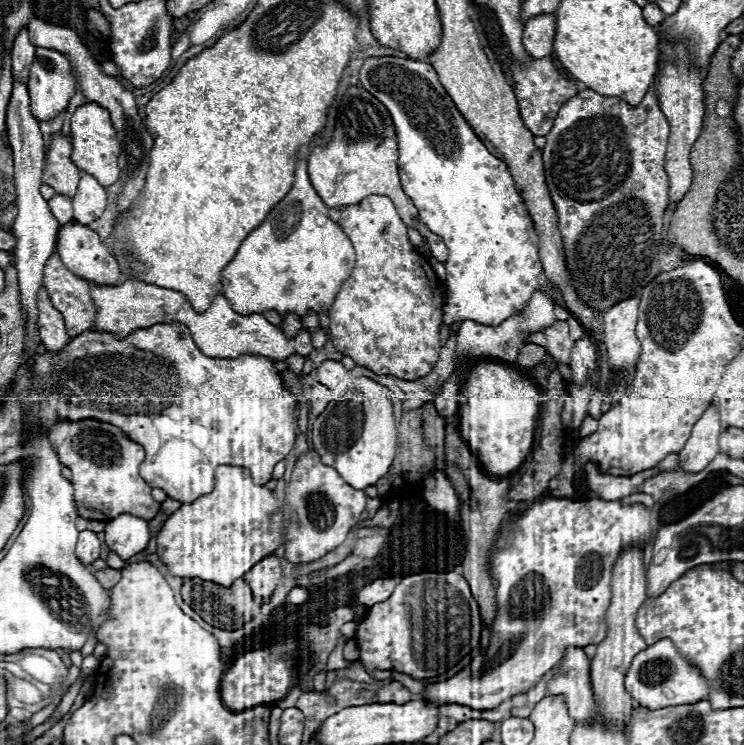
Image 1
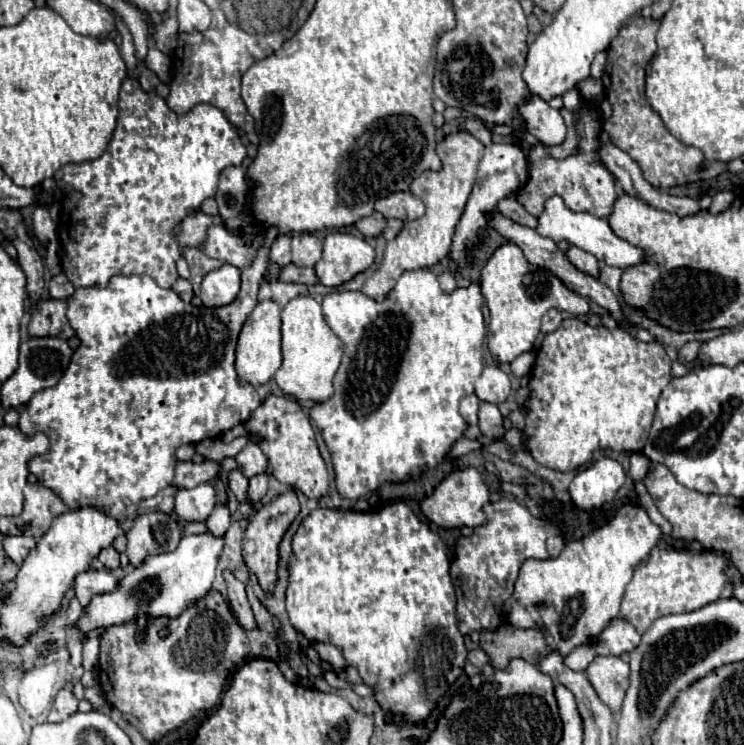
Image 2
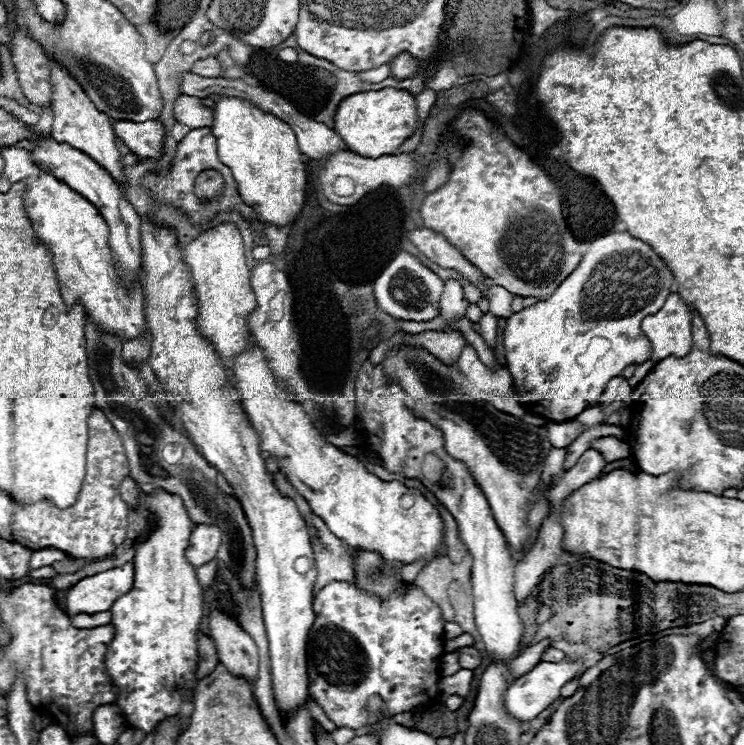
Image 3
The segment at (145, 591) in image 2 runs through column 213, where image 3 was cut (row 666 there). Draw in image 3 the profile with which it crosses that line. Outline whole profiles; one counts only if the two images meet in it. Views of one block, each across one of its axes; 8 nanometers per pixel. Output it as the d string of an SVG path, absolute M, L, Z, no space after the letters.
M566 656L564 660L560 662L540 662L536 664L528 674L520 676L514 680L514 684L506 690L504 694L504 702L506 702L506 708L512 716L528 722L528 720L534 720L542 710L546 710L554 700L560 698L560 688L574 680L576 674L580 672L582 668L582 662L580 660L570 660L570 656Z

